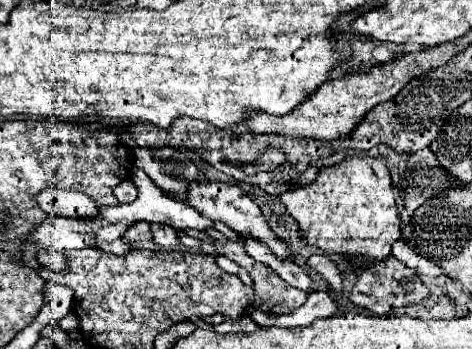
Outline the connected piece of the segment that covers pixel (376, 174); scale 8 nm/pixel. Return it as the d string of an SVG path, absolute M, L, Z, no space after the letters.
M349 156L341 164L321 168L315 182L291 188L277 198L299 222L301 236L329 254L365 254L383 260L391 254L393 242L401 238L401 220L383 156L371 160Z

